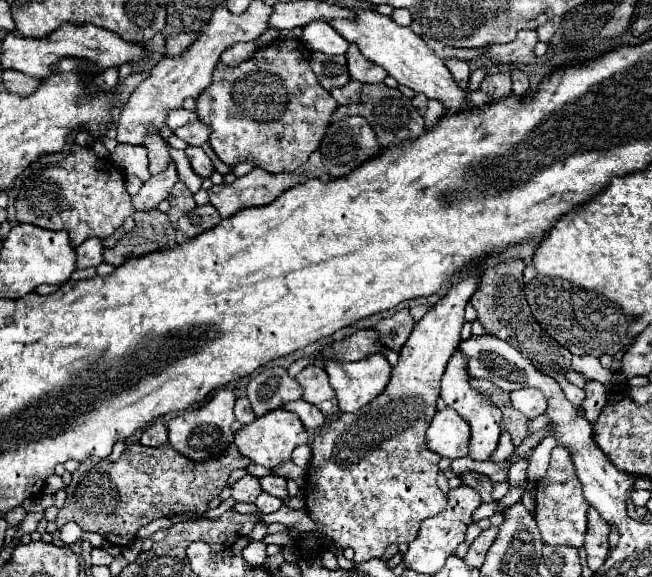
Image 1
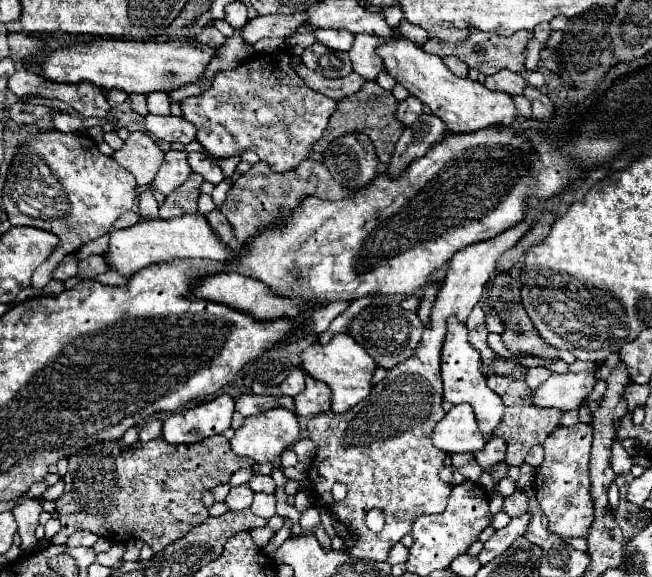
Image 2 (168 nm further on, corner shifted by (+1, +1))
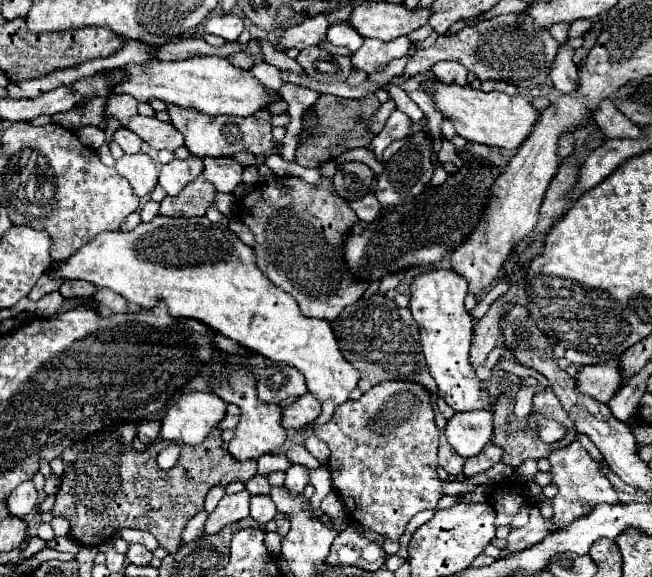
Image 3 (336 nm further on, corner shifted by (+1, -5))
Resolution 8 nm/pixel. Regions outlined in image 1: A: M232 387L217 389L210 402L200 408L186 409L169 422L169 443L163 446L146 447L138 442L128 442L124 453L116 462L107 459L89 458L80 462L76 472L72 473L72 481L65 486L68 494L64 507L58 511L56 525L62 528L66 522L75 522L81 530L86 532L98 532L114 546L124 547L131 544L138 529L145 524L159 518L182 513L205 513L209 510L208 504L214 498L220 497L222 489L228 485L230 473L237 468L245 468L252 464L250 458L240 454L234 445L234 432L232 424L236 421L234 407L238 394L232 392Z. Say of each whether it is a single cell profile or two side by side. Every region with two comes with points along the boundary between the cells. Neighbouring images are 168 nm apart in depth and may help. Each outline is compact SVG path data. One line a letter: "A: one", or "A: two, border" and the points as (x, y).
A: two, border (232, 442), (220, 455), (207, 461), (189, 459), (168, 443)

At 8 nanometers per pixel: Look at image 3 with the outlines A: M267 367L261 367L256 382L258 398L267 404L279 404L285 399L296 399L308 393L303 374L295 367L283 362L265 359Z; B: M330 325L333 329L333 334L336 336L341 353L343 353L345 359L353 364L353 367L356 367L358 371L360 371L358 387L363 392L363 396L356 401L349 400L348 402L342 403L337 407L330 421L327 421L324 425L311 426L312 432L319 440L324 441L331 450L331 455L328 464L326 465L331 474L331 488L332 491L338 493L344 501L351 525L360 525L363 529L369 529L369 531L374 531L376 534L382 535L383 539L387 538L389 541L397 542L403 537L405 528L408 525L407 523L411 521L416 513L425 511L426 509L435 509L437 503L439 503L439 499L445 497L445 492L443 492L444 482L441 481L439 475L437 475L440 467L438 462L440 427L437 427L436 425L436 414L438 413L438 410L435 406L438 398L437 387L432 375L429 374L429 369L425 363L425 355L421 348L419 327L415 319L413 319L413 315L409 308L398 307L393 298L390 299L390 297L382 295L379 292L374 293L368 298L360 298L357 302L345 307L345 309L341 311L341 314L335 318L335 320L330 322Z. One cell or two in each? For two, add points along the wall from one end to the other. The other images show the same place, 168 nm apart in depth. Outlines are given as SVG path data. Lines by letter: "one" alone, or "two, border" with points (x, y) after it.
A: one
B: two, border (363, 392), (382, 380), (404, 379), (422, 384), (431, 393), (431, 399), (434, 404)

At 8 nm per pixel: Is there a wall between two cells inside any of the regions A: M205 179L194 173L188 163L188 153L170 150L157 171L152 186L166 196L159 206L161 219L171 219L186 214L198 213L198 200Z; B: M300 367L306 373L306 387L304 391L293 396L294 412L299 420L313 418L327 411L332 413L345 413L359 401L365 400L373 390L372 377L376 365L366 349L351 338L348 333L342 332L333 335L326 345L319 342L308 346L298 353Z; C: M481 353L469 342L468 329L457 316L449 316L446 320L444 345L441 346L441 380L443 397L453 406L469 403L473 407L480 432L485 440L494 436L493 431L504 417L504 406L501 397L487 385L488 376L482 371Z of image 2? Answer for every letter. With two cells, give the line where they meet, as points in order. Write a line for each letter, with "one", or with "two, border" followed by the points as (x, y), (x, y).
A: two, border (192, 172), (177, 188), (165, 195)
B: two, border (306, 375), (311, 375), (320, 380), (330, 390), (330, 410)
C: one

